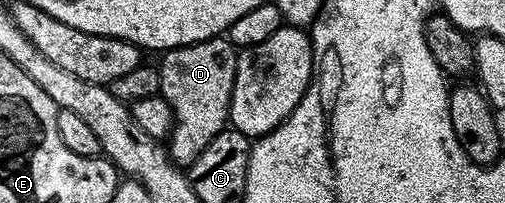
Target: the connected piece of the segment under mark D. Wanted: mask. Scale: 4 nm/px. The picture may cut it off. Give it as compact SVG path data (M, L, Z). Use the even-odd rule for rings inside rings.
M218 37L192 43L186 47L172 48L160 56L159 70L161 73L161 96L171 105L173 110L173 130L169 132L167 140L167 150L169 158L178 167L188 168L190 163L215 141L215 137L223 130L226 130L229 123L229 106L233 96L233 86L235 85L235 73L237 72L237 57L239 51L229 42L228 38Z

